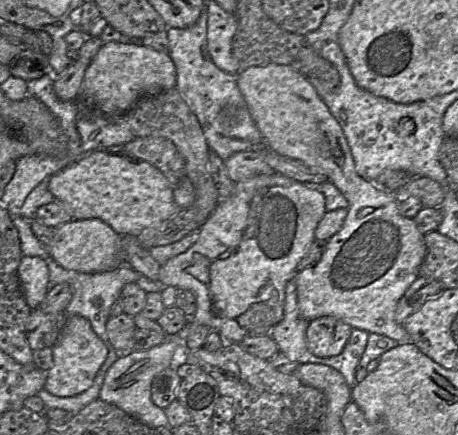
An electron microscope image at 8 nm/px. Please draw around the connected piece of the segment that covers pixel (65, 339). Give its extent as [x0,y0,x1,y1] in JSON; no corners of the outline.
[44,315,108,397]

